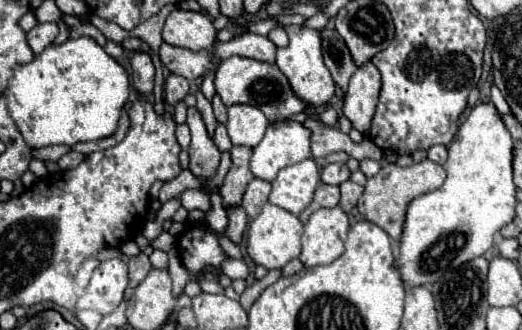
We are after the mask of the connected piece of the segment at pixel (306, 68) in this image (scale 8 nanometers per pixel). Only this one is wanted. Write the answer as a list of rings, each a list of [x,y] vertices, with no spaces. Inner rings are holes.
[[[286,25],[284,31],[290,37],[290,45],[284,49],[278,49],[276,65],[278,69],[288,77],[288,83],[294,91],[294,95],[304,101],[308,107],[322,107],[328,103],[328,99],[336,91],[336,83],[330,77],[328,67],[322,61],[320,53],[320,33],[316,29],[300,29],[298,25]]]

